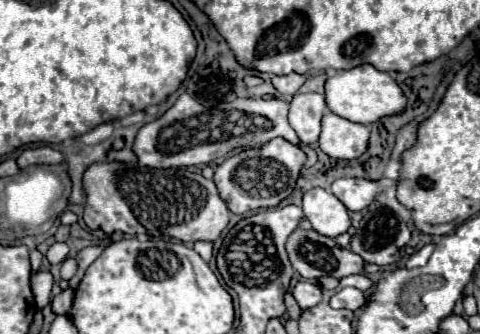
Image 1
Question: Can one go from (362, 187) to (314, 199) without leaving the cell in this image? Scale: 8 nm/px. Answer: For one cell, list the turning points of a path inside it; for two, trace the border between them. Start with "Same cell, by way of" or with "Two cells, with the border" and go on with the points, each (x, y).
Two cells, with the border (329, 188), (349, 211)

